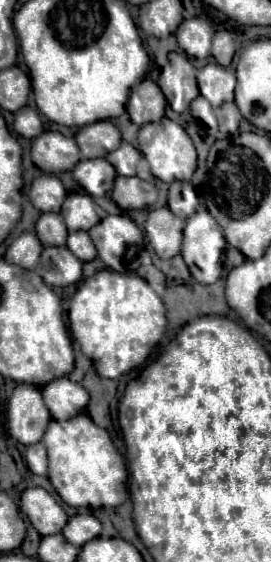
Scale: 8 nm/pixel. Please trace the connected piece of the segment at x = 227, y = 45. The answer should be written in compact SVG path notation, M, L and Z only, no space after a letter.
M226 29L216 31L216 35L214 35L214 45L212 45L212 57L214 57L222 67L228 67L228 65L232 63L234 51L236 51L236 45L234 45L234 39L232 39L230 31L226 31Z

